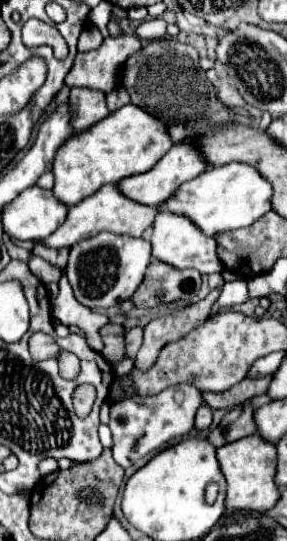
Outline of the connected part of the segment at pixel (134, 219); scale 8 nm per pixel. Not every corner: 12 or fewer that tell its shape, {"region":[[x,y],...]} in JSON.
{"region":[[119,186],[69,208],[47,240],[73,246],[101,230],[141,236],[157,208],[137,204]]}

